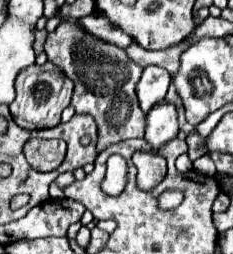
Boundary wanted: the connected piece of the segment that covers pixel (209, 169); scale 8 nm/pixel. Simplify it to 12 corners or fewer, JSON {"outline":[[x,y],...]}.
{"outline":[[207,155],[193,161],[201,175],[217,175],[215,163]]}

